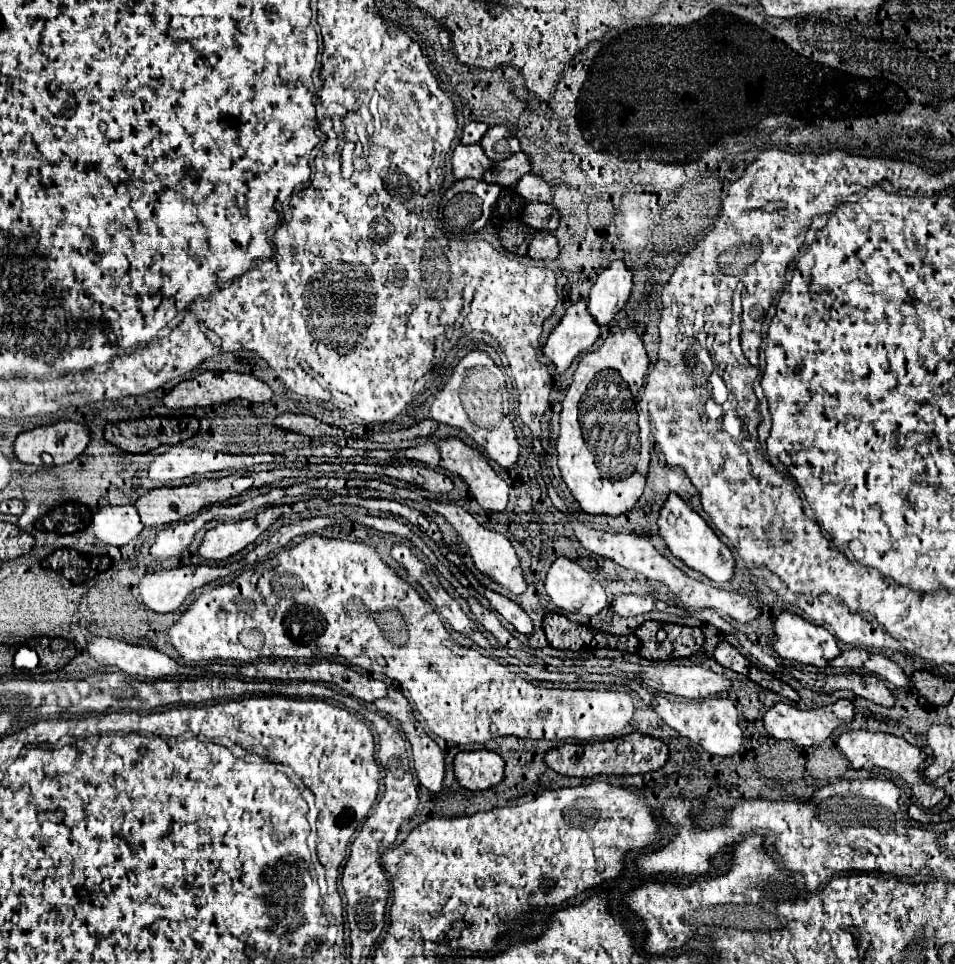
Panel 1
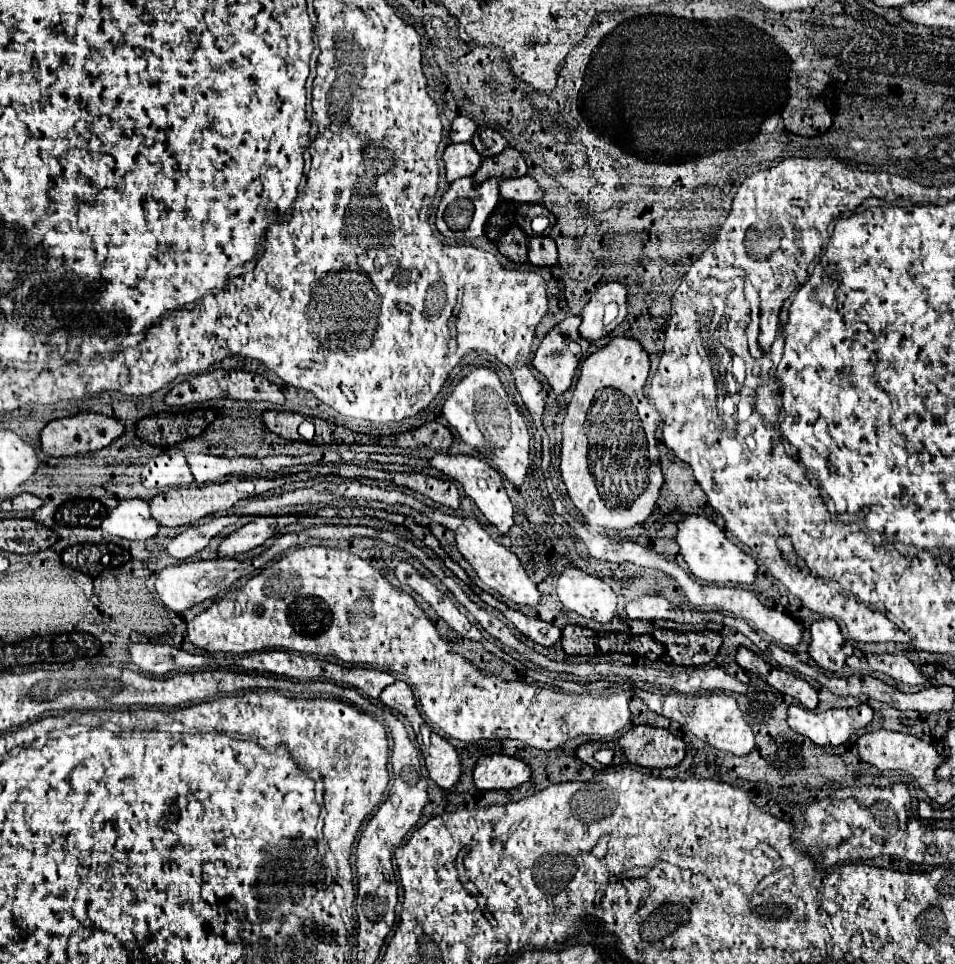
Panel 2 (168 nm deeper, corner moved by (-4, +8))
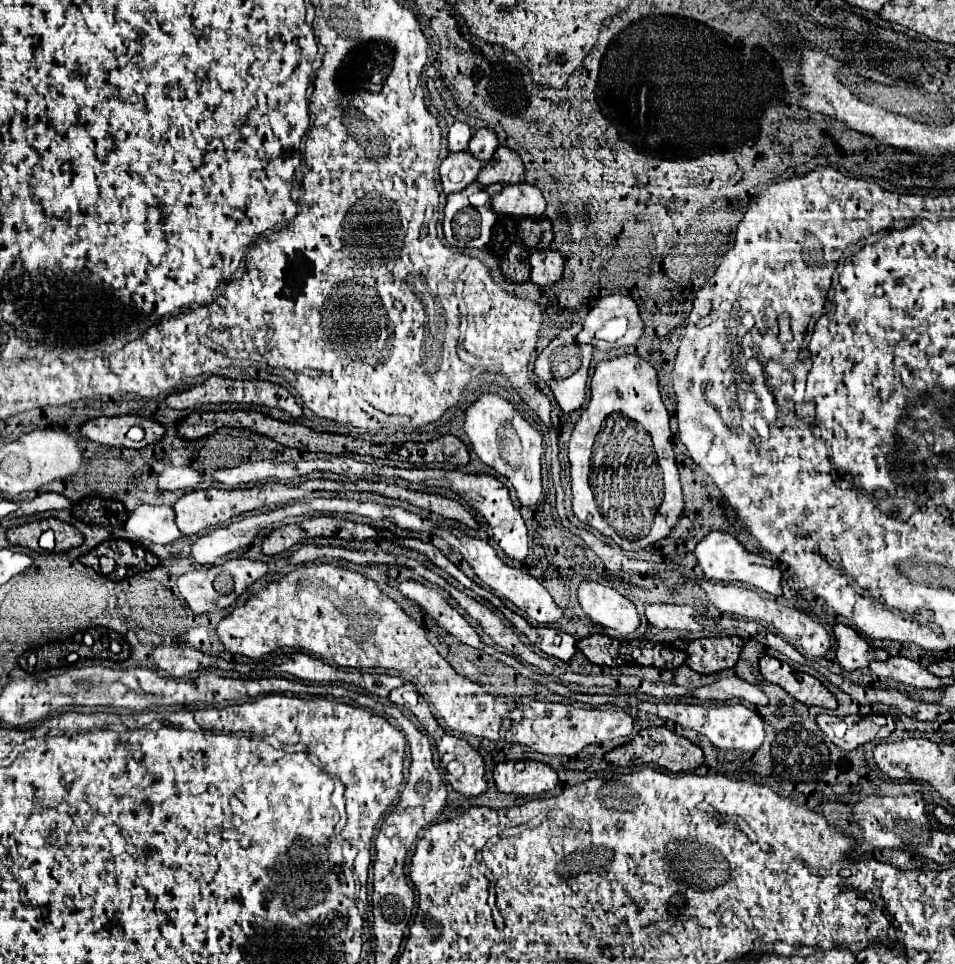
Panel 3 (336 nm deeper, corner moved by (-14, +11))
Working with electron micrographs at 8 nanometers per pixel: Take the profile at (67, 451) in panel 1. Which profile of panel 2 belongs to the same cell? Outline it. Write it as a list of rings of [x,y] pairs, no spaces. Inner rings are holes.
[[[78,413],[74,417],[50,421],[44,427],[42,451],[46,455],[52,455],[52,457],[68,457],[68,455],[76,455],[76,453],[90,453],[90,451],[98,451],[98,449],[108,447],[112,441],[122,437],[122,433],[124,433],[124,425],[114,417],[96,415],[96,413]]]

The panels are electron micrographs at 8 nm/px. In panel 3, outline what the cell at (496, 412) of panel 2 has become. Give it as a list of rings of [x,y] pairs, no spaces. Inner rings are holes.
[[[496,392],[482,394],[464,410],[464,432],[468,434],[476,456],[484,464],[492,466],[498,476],[504,476],[512,482],[520,504],[534,506],[542,494],[542,484],[530,484],[530,466],[540,468],[542,434],[520,416],[514,404]]]

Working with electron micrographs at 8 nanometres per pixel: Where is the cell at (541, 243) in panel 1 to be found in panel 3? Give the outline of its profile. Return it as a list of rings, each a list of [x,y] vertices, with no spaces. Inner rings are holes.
[[[544,248],[544,250],[534,250],[530,256],[530,280],[538,284],[540,288],[554,284],[556,280],[562,278],[564,270],[564,258],[558,250],[554,248]]]

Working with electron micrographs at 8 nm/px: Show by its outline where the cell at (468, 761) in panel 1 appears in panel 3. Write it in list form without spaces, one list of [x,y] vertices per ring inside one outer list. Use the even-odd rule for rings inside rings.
[[[536,760],[500,762],[494,768],[492,776],[500,792],[520,796],[536,796],[552,790],[558,784],[556,772],[550,766]]]

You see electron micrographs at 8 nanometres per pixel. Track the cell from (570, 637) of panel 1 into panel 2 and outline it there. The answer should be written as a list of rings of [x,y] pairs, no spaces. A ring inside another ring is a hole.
[[[568,625],[562,631],[560,645],[568,655],[596,655],[600,649],[598,643],[592,643],[594,639],[598,639],[598,635],[592,629]]]

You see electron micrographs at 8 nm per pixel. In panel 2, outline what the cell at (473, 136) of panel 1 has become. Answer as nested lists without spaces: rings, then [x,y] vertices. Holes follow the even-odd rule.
[[[456,117],[452,121],[452,127],[450,127],[450,141],[452,143],[472,141],[472,135],[476,133],[476,127],[478,125],[470,117]]]

